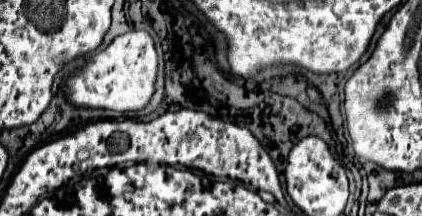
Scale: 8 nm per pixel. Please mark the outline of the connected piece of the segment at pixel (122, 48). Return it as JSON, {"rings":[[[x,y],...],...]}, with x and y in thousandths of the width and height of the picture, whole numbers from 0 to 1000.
{"rings":[[[315,139],[277,167],[244,241],[216,259],[206,296],[182,324],[154,389],[149,426],[178,491],[249,500],[277,519],[339,509],[367,435],[372,370],[372,241],[363,176],[339,139]]]}

